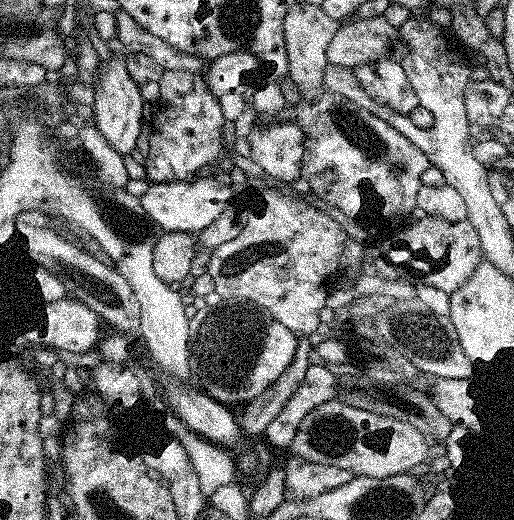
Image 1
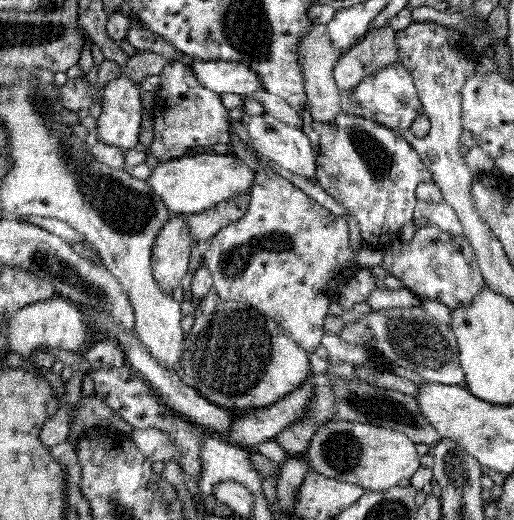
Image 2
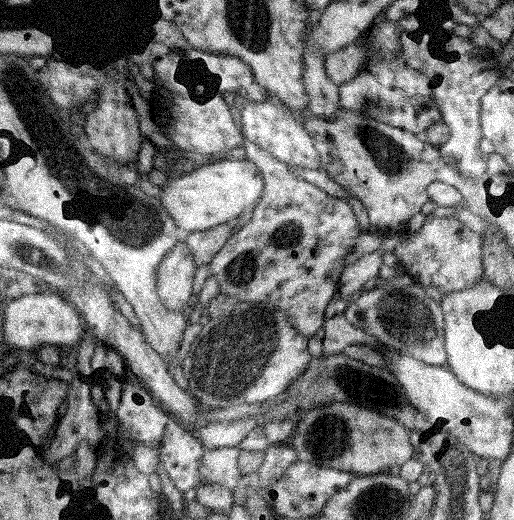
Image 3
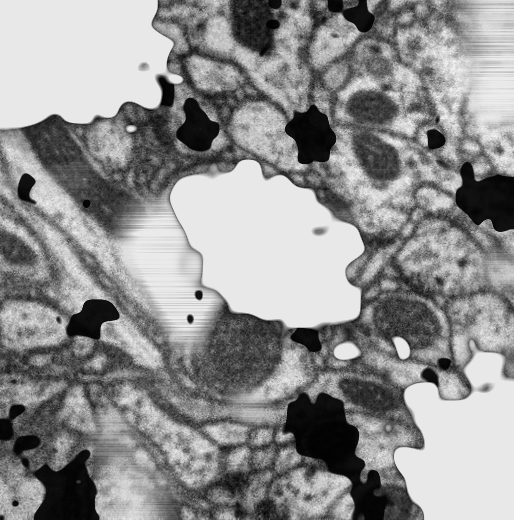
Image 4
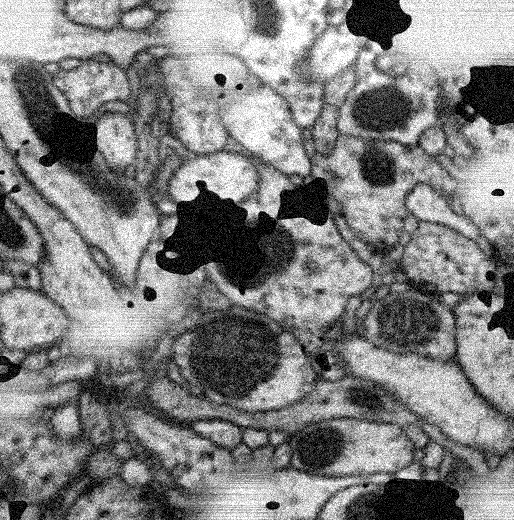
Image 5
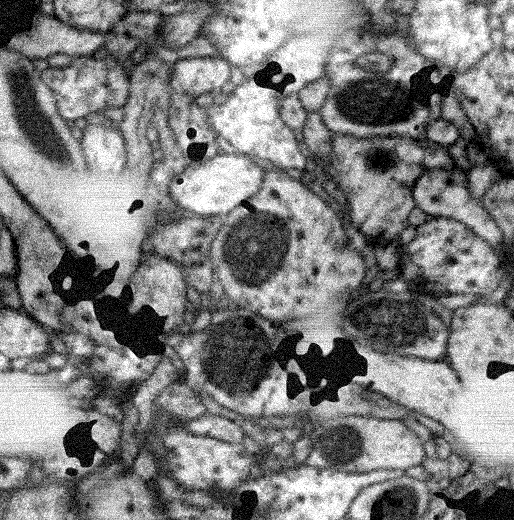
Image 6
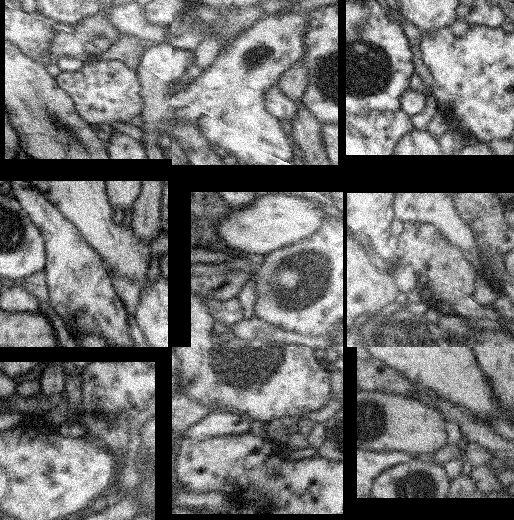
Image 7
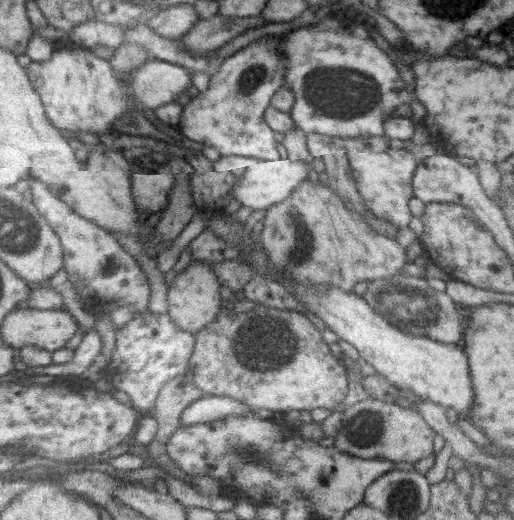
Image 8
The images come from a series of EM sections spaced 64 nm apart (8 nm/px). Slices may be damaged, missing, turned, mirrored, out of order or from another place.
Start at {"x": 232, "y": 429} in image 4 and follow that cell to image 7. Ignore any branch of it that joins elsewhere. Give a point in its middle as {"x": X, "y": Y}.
{"x": 217, "y": 423}

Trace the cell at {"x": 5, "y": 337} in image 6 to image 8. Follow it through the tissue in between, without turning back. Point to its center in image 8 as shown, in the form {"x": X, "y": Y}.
{"x": 51, "y": 330}

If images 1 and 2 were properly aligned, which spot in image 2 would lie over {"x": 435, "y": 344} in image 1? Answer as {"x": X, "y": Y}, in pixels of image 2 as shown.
{"x": 435, "y": 353}

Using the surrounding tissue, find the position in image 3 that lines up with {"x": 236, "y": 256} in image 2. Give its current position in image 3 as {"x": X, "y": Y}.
{"x": 245, "y": 262}

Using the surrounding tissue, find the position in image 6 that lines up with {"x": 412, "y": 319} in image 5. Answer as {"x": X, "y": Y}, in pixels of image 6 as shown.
{"x": 401, "y": 322}

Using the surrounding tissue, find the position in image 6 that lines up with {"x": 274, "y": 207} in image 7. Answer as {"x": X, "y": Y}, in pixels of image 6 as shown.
{"x": 230, "y": 166}

